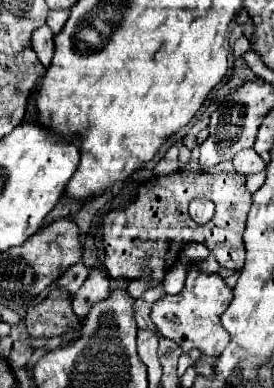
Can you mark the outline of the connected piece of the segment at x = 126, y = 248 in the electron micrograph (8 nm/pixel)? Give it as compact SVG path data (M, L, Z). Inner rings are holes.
M178 170L168 176L156 176L148 180L140 188L140 196L124 210L112 210L104 216L102 222L102 242L104 242L104 264L112 278L126 278L126 280L138 280L142 276L144 268L150 268L150 284L148 288L158 286L164 280L164 274L174 266L178 260L180 250L188 242L200 242L204 244L212 256L218 260L222 268L228 270L240 270L244 266L244 226L246 216L250 210L250 192L246 190L246 178L238 172L202 172L202 170ZM192 198L210 198L216 204L214 220L208 224L194 224L188 216L188 202Z

